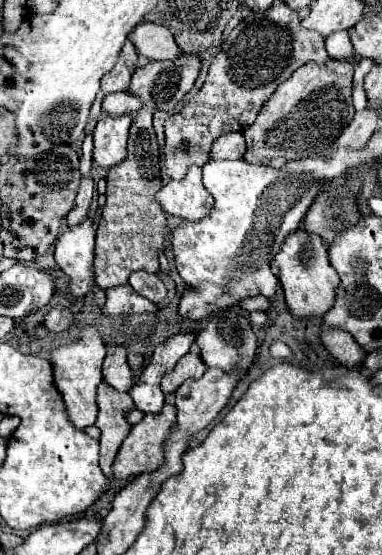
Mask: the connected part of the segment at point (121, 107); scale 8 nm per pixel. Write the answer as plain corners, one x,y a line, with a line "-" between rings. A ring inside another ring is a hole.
116,92
104,98
102,110
110,116
122,116
122,114
134,114
142,108
140,100
136,96
130,96
128,92

